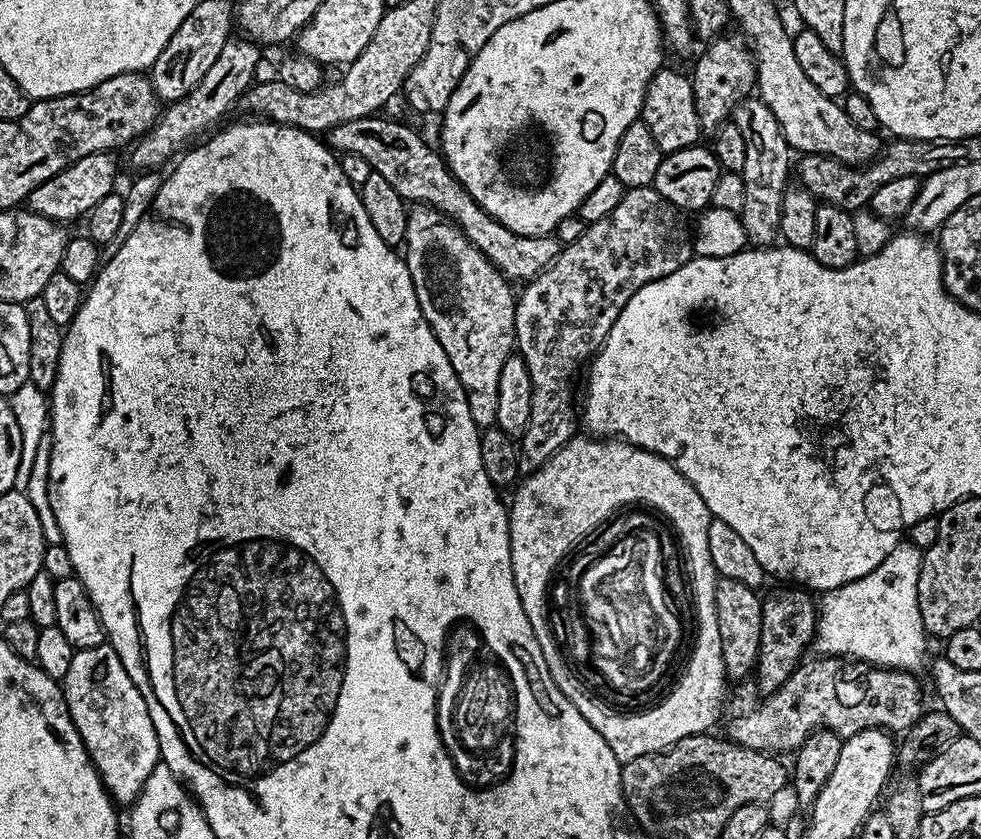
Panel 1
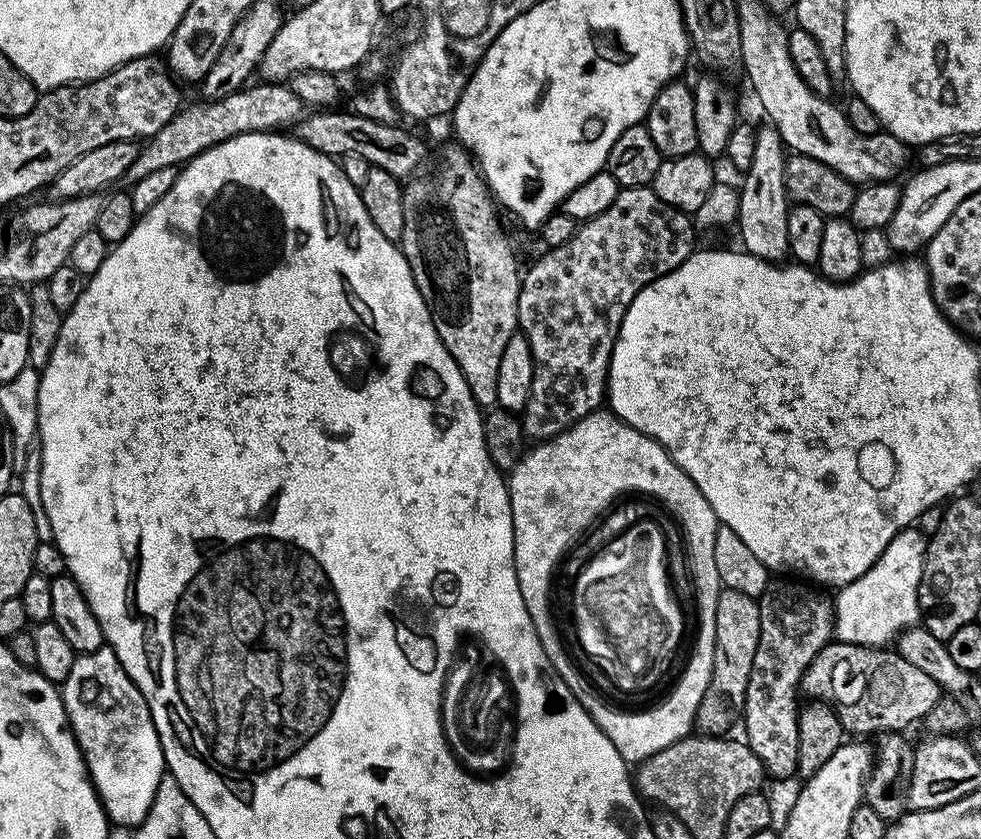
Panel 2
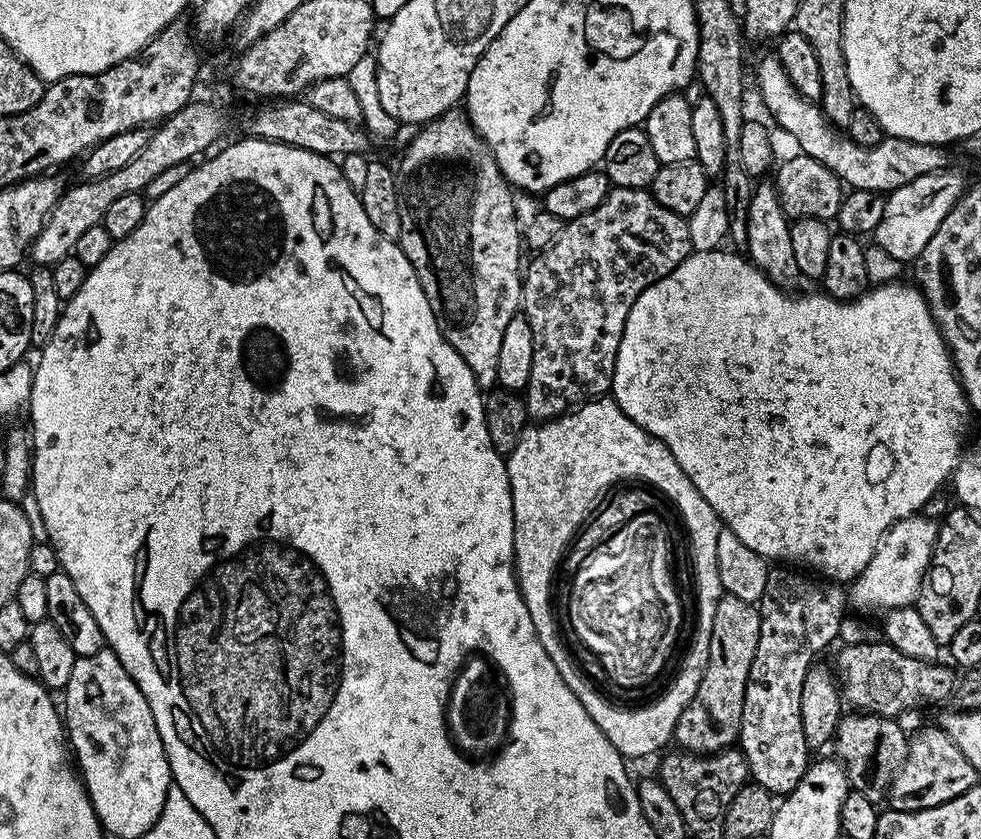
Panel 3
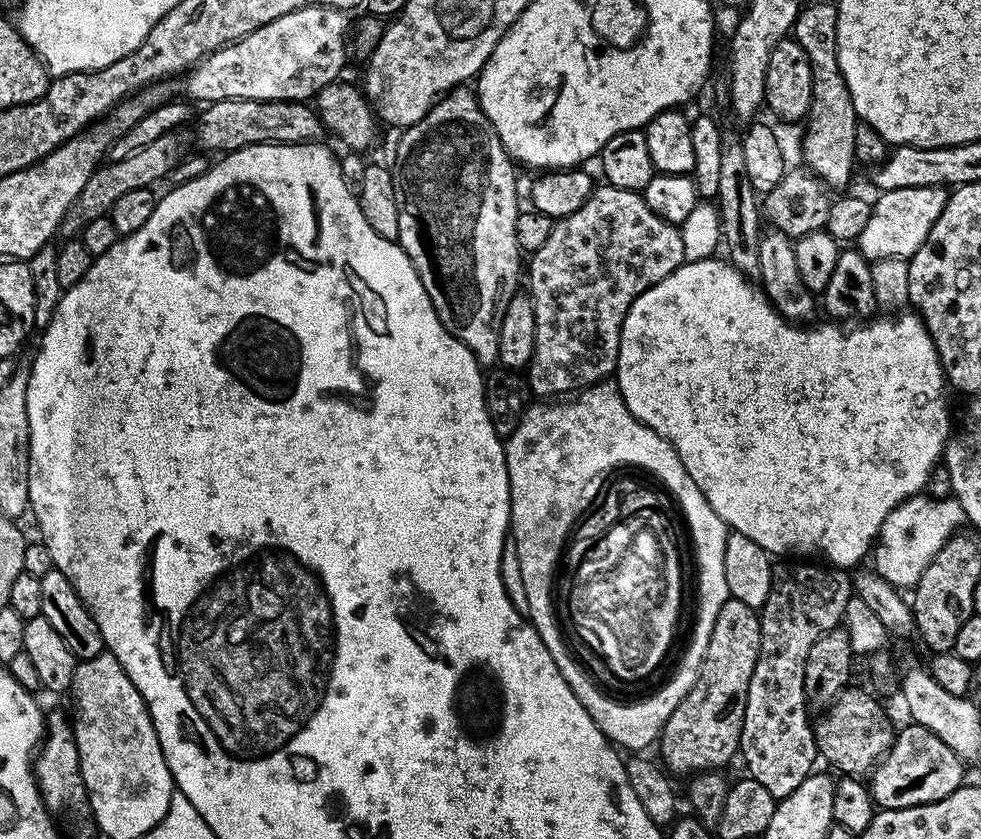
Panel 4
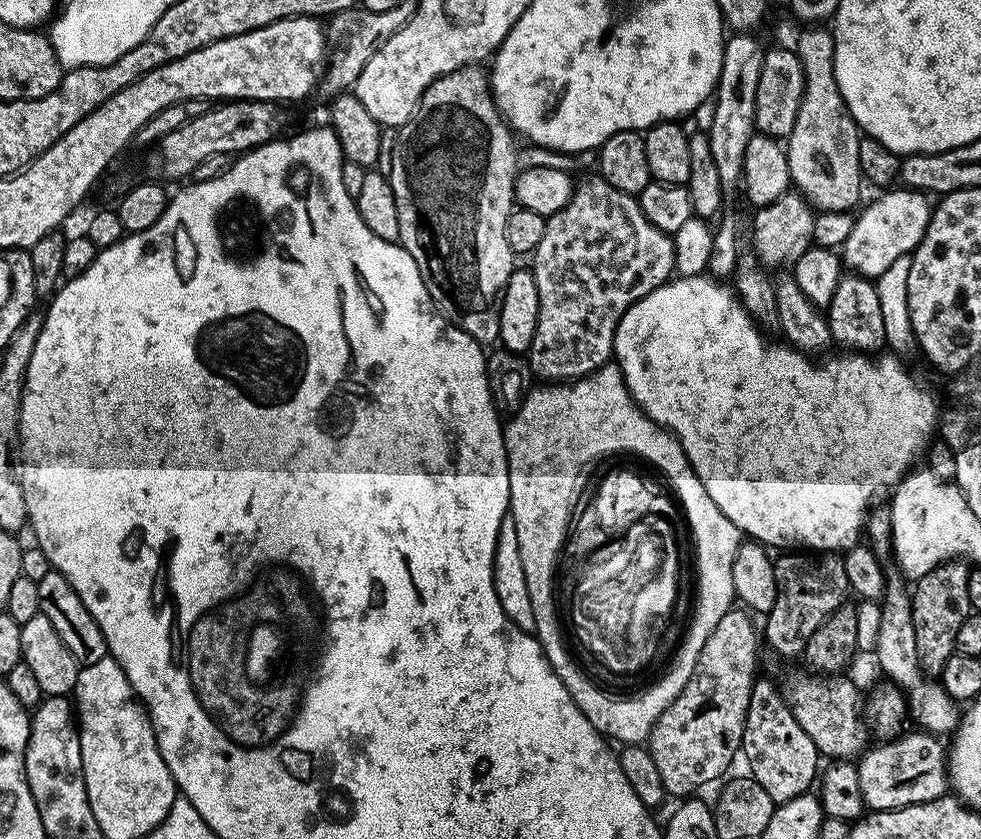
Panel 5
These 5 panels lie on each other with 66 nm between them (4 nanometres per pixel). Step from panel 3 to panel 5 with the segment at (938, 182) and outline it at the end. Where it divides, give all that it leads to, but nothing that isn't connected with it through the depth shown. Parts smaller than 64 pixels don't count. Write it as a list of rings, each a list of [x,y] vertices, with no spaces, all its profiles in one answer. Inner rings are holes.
[[[900,186],[880,194],[873,204],[865,203],[864,213],[856,216],[854,230],[850,230],[850,238],[844,243],[843,267],[857,276],[875,278],[897,258],[915,252],[926,234],[926,226],[932,221],[933,205],[928,200],[925,193]]]

